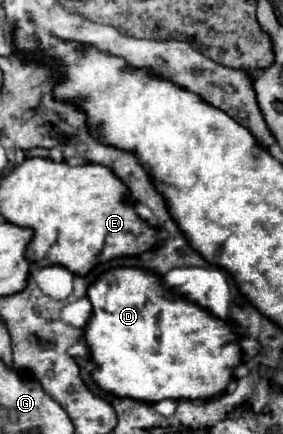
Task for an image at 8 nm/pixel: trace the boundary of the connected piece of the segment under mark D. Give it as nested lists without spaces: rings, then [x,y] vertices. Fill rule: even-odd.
[[[112,268],[102,272],[86,290],[92,304],[90,322],[84,326],[84,342],[94,362],[92,380],[116,398],[134,398],[140,402],[172,400],[208,400],[226,392],[232,380],[232,368],[242,362],[240,338],[220,318],[194,306],[178,294],[166,292],[154,272],[140,268]]]

